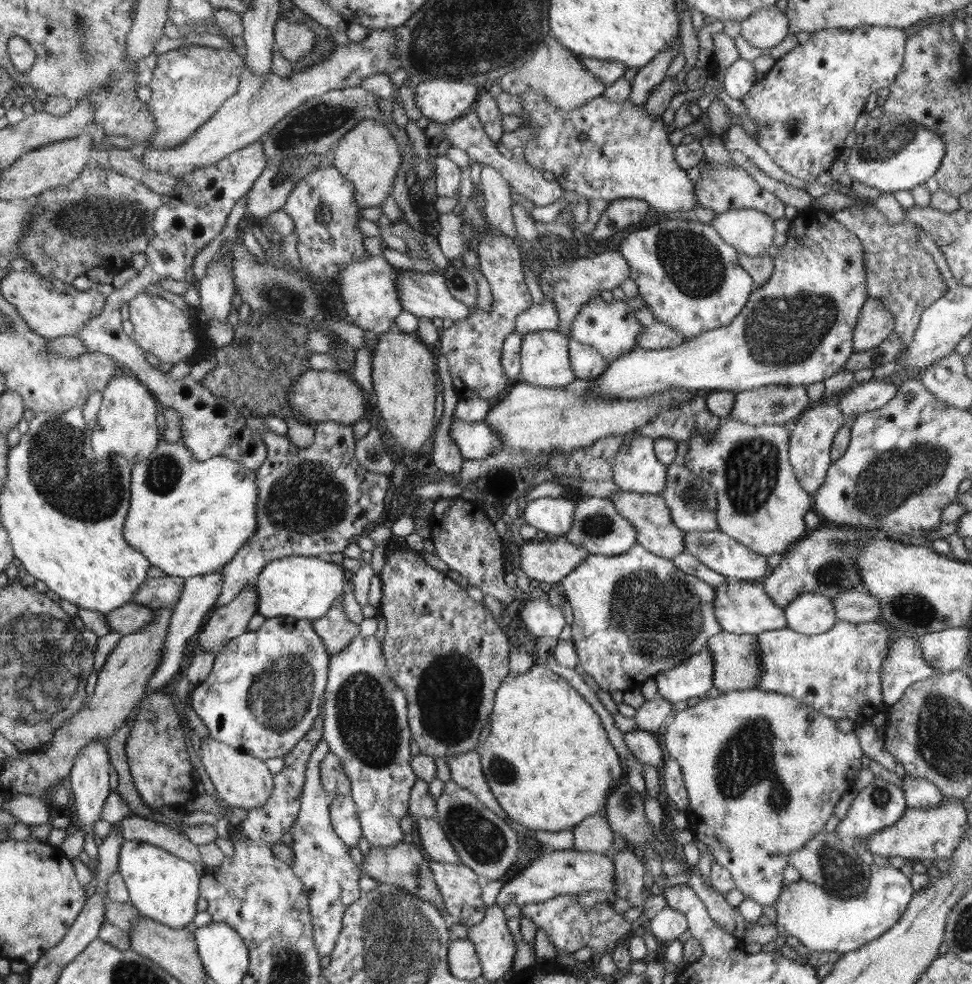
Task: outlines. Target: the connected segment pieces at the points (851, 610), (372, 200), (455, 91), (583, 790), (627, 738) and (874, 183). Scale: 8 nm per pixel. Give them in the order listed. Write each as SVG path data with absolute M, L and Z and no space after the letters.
M848 590L830 597L836 609L836 620L851 623L867 623L880 617L880 601L863 590Z
M363 120L338 140L333 147L336 167L344 177L348 177L354 186L354 199L360 208L381 206L394 190L394 180L402 166L401 150L392 135L392 131L376 120Z
M436 78L415 86L415 104L422 116L447 123L467 114L478 99L478 87L460 81Z
M532 664L532 668L528 668L528 672L521 674L509 672L508 676L502 680L500 688L496 690L496 698L494 698L490 718L490 736L486 738L485 743L482 743L477 752L480 755L480 763L482 763L482 772L488 778L488 787L492 790L494 797L499 800L501 808L504 808L509 819L528 829L560 832L573 830L580 822L590 816L599 815L604 819L607 818L609 797L612 795L613 789L622 780L622 776L624 776L624 768L620 761L622 755L621 752L616 752L616 749L610 743L608 733L600 720L600 715L592 709L590 703L567 680L550 670L546 664Z
M640 728L634 732L624 732L624 743L624 750L629 750L641 763L661 769L664 764L663 747L655 734Z
M886 113L878 118L868 117L866 126L856 136L856 144L845 154L848 176L853 181L877 188L884 193L895 193L899 190L912 190L915 186L925 184L928 178L935 176L936 170L944 158L944 142L928 128L920 126L906 115Z

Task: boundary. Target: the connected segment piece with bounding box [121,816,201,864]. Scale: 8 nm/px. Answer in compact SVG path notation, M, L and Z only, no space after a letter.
M132 816L124 818L121 829L125 840L155 845L192 864L201 863L197 846L184 834L178 834L161 823Z

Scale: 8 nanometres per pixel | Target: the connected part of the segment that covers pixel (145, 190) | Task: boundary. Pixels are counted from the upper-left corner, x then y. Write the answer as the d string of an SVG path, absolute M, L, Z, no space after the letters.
M95 160L86 164L86 168L78 174L74 182L58 186L52 191L44 191L37 196L32 226L18 244L18 252L21 252L18 256L31 261L36 273L68 284L96 266L111 273L132 266L132 256L145 252L149 240L156 236L156 231L152 229L156 210L170 200L170 195L158 194L144 183L122 175L113 168L100 168Z

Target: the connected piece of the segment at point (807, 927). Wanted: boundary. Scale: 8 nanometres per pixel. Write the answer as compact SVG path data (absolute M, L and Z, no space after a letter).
M897 863L893 866L877 866L872 864L870 866L870 884L867 884L862 896L844 898L832 898L828 893L816 884L810 884L808 880L800 879L792 884L783 884L780 896L776 900L774 907L778 912L778 922L774 924L778 934L785 936L796 936L804 949L804 953L810 954L812 952L840 952L846 953L854 951L868 942L876 938L880 938L882 934L888 932L896 922L900 920L902 914L908 908L908 902L912 900L912 884L910 877L904 875L898 869Z

